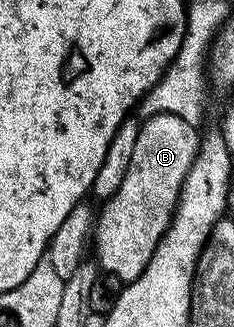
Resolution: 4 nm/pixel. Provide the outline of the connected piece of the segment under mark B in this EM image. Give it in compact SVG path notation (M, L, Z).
M153 113L140 126L138 143L134 143L134 155L130 158L130 171L126 171L126 179L122 179L122 187L112 197L103 202L104 210L100 213L100 222L96 225L95 260L105 274L112 274L120 283L138 279L150 257L158 247L162 235L170 227L176 205L180 202L180 192L184 186L186 175L200 153L201 134L197 128L178 119L178 115L169 113Z

